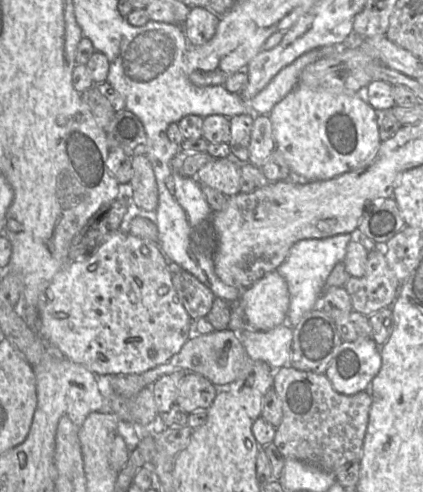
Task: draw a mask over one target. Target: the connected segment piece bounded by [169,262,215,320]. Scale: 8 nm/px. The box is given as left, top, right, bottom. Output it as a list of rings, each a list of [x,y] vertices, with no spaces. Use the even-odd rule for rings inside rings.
[[[169,262],[173,285],[192,320],[206,317],[215,296],[210,288],[175,263]]]

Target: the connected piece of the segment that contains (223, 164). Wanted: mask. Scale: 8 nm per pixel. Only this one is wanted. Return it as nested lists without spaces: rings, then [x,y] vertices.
[[[233,158],[212,159],[197,172],[196,179],[200,185],[231,197],[241,190],[241,164]]]

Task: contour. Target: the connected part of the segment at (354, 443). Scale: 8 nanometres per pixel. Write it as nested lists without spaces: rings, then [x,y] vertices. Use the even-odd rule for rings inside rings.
[[[284,366],[274,373],[273,389],[282,401],[282,421],[273,444],[284,458],[295,459],[335,473],[348,462],[360,462],[369,422],[372,396],[369,390],[354,395],[338,393],[325,373]]]

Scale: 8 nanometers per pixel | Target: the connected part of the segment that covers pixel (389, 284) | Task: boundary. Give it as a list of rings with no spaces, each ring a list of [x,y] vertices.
[[[383,247],[369,251],[365,274],[360,278],[350,276],[344,285],[351,297],[352,309],[366,316],[391,307],[400,286],[387,264]]]

